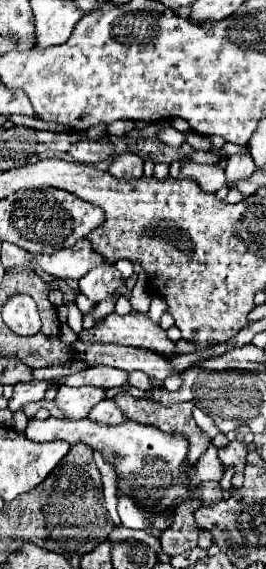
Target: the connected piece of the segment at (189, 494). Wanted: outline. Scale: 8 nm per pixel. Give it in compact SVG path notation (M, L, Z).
M31 418L25 436L33 442L53 442L53 440L65 440L69 444L85 442L91 448L97 448L103 452L103 458L113 464L115 472L119 474L119 488L131 492L143 508L155 508L155 512L165 512L167 508L177 508L179 504L187 500L201 500L205 506L215 504L221 500L221 486L217 482L207 482L197 488L189 488L189 484L183 484L179 480L179 468L183 468L183 460L187 454L187 440L183 436L167 436L165 432L159 432L159 428L147 428L145 424L131 424L131 420L103 428L101 424L95 424L91 420L37 420Z

